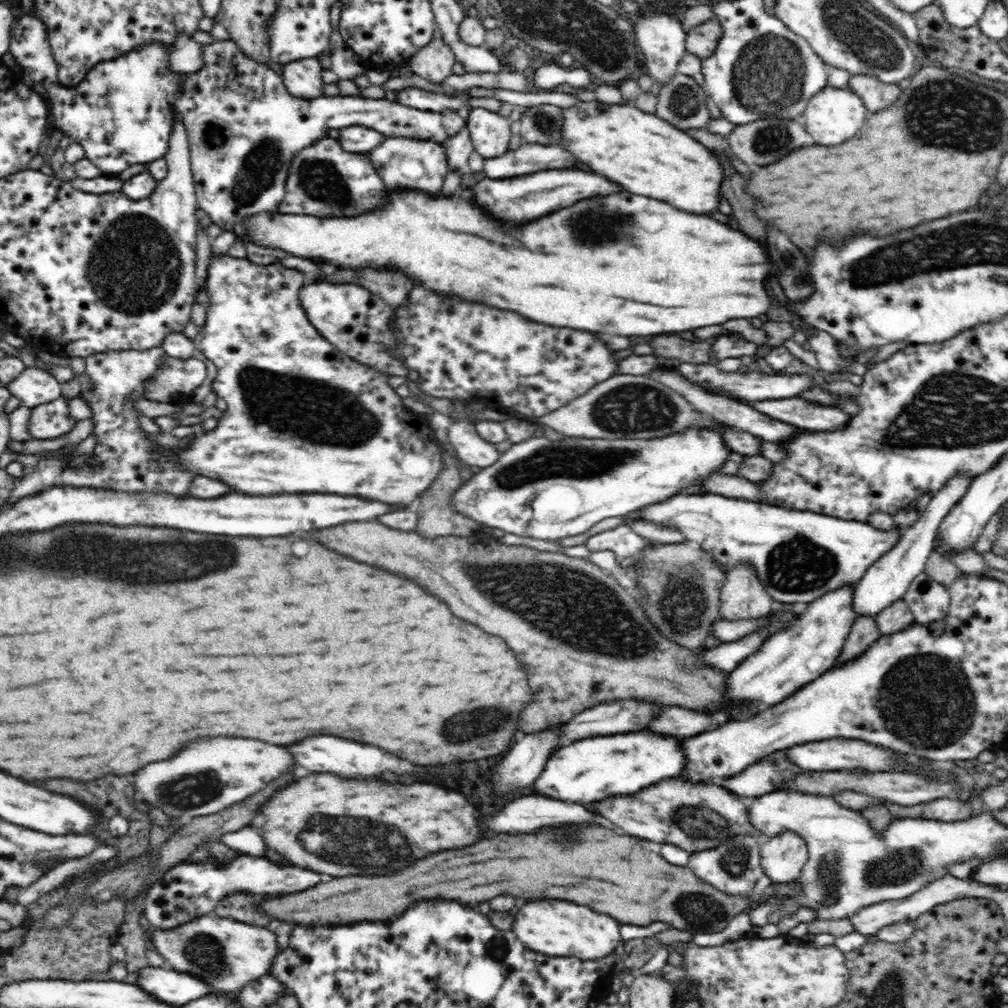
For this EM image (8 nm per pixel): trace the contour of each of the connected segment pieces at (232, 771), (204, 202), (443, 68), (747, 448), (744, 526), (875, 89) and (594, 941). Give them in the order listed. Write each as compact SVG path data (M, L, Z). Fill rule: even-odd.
M208 738L208 740L196 740L190 742L170 760L160 760L154 764L148 764L136 774L136 790L142 792L140 799L150 802L164 812L169 818L180 818L187 814L191 817L208 816L222 811L231 804L252 796L260 788L264 788L268 782L276 780L278 776L286 772L296 772L298 778L306 776L306 768L298 768L294 764L292 754L278 746L278 744L266 744L262 740L250 740L250 738Z
M230 38L215 39L210 44L201 45L201 51L204 66L184 76L183 91L179 96L171 97L171 105L181 116L187 132L197 205L202 214L207 214L222 231L232 231L241 220L276 210L285 198L286 178L290 172L288 164L292 164L294 156L302 152L303 148L326 137L325 132L330 128L364 126L377 130L386 137L433 140L438 144L443 144L447 139L438 112L418 110L385 99L384 96L380 99L342 95L301 99L286 89L282 75L267 64L250 60Z
M436 30L430 44L413 54L409 66L413 73L420 75L424 80L443 85L444 80L453 74L455 62L455 54Z
M620 374L611 376L600 382L574 400L564 404L562 408L540 417L527 418L538 425L546 425L566 437L575 436L608 440L644 438L662 438L676 432L684 432L688 428L696 430L717 430L723 443L734 452L743 455L762 455L762 440L753 434L727 427L712 416L700 412L674 389L648 378L648 376Z
M699 493L699 494L681 494L678 496L671 496L669 499L649 504L648 506L642 507L640 510L640 519L659 524L660 526L669 526L676 530L681 530L684 538L687 542L691 542L696 546L701 546L715 562L725 570L734 568L738 564L744 564L747 562L756 571L757 577L760 579L762 586L766 589L766 592L776 601L776 605L788 604L804 606L805 604L816 600L820 596L824 596L826 592L832 592L842 588L842 586L854 585L857 581L862 578L873 562L876 562L882 555L885 555L900 538L900 528L890 528L890 530L878 530L874 528L870 523L858 521L858 520L844 520L839 519L835 516L823 515L822 513L810 512L810 511L799 511L794 509L785 509L771 505L770 503L763 503L760 501L753 501L750 499L738 499L722 496L714 493Z
M863 73L852 75L848 87L862 99L864 106L872 112L890 106L902 92L898 84L888 84L879 78Z
M542 900L524 904L514 922L516 936L530 950L542 955L575 957L580 960L597 960L612 955L624 943L620 927L620 922L612 920L610 916L564 900Z

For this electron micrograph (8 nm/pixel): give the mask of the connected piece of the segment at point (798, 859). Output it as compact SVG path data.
M782 832L760 842L760 862L764 874L774 884L798 882L808 860L806 841L793 832Z

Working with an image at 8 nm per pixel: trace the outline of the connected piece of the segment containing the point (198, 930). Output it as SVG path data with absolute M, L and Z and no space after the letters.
M210 916L196 918L192 922L179 924L170 930L154 929L152 940L156 946L156 952L164 957L165 962L168 960L167 966L174 966L174 970L178 970L178 972L188 972L190 976L203 980L212 988L212 993L224 990L227 995L232 995L228 992L234 992L234 990L238 992L248 982L268 974L279 954L278 941L274 931L266 930L266 927L258 928L252 924L228 920L228 918L210 918Z

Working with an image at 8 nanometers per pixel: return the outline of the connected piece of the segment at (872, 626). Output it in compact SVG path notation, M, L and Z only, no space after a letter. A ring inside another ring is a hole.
M860 616L855 620L849 635L846 637L842 647L842 652L835 660L835 666L846 664L854 658L858 658L860 654L866 652L871 644L880 638L881 634L878 630L875 617Z

